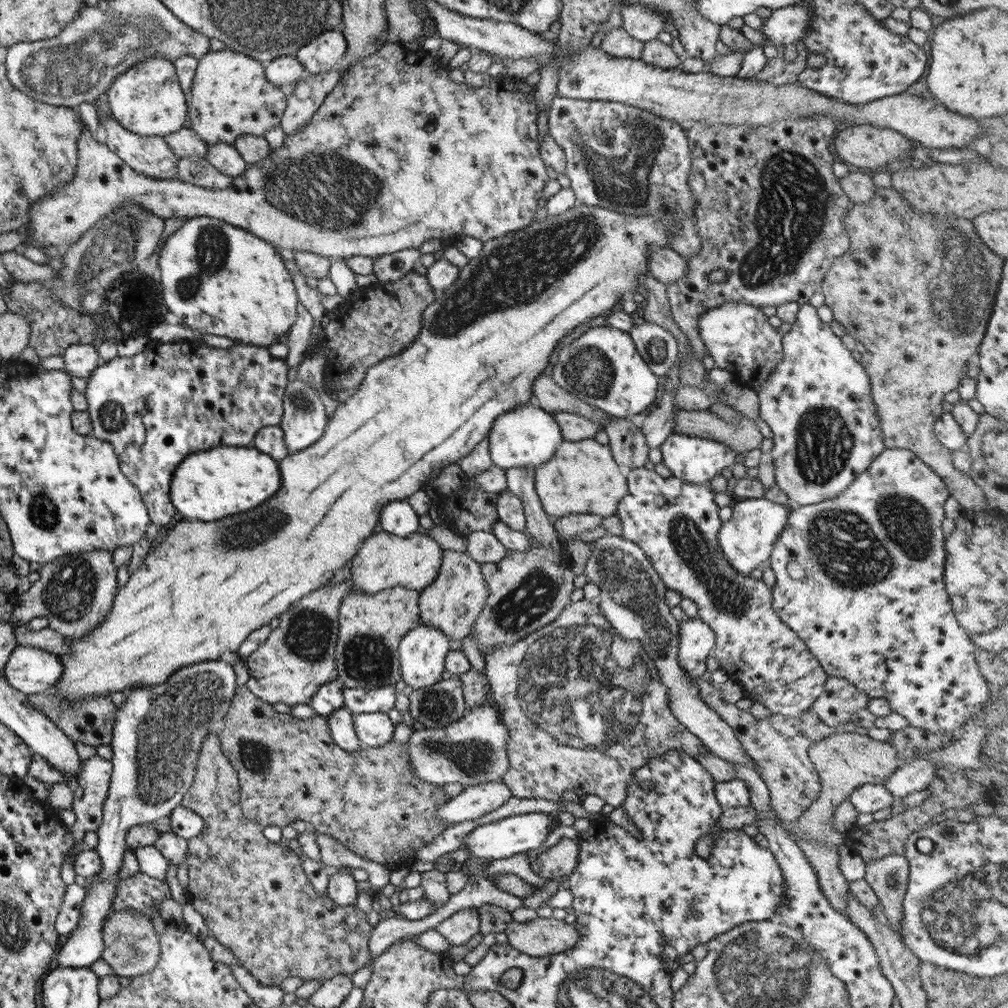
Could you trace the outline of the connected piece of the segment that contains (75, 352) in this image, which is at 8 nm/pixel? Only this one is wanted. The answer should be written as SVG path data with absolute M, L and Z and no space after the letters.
M71 344L62 354L64 371L71 377L87 379L89 372L100 364L91 344Z

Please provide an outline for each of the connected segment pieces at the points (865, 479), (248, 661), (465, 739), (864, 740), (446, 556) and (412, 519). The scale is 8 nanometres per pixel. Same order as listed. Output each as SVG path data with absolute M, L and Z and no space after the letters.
M884 448L869 467L861 472L847 488L831 500L805 506L794 505L785 519L785 525L774 541L769 556L769 567L775 575L771 590L771 608L773 612L805 643L809 652L819 661L828 676L844 678L859 692L869 698L884 698L891 712L901 715L911 727L923 729L933 734L955 736L961 726L979 712L979 708L989 700L989 684L984 681L979 667L975 663L977 648L970 634L966 633L955 620L951 604L944 591L944 539L941 532L941 520L944 518L943 505L949 498L948 488L941 478L931 471L916 454L903 448Z
M349 580L339 582L339 584L328 582L291 603L287 607L287 612L278 616L279 623L275 628L270 629L269 636L257 647L257 650L244 658L247 673L249 673L249 679L244 683L245 688L263 702L269 704L281 702L291 707L296 704L308 704L313 693L322 684L338 679L334 662L338 633L338 608L341 599L350 587Z
M484 703L469 708L450 724L434 728L416 727L407 740L407 758L413 774L425 783L461 784L463 787L500 780L509 768L505 750L507 728L494 706Z
M839 730L812 744L808 748L808 757L815 767L821 789L817 798L809 804L809 808L805 808L791 825L795 825L803 833L801 840L829 843L838 849L844 844L847 836L835 830L831 824L831 815L835 807L862 784L882 784L899 765L896 752L887 741L874 740L867 735Z
M441 550L441 566L435 580L418 592L420 620L441 630L449 640L462 640L467 637L487 598L487 587L480 565L465 552Z
M392 500L381 507L379 526L385 533L404 538L416 533L418 516L411 509L407 500Z

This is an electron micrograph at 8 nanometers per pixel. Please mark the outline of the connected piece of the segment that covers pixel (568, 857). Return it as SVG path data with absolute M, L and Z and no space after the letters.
M562 837L556 844L530 858L529 868L542 879L569 876L577 864L578 840Z

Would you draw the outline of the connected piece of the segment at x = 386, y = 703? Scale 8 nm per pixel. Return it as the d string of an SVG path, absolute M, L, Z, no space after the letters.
M394 685L363 689L363 688L341 688L343 695L343 706L353 715L365 713L385 713L393 707L395 698Z

